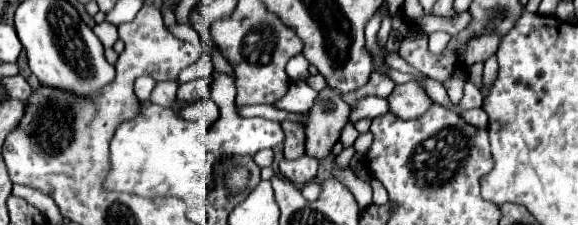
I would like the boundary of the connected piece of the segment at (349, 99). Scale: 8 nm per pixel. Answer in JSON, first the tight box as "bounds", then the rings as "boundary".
{"bounds":[341,72,393,108],"boundary":[[[373,72],[369,82],[353,92],[347,92],[347,94],[341,94],[341,98],[351,106],[355,108],[359,100],[367,98],[367,96],[377,96],[377,98],[387,98],[393,90],[393,80],[389,80],[383,72]]]}

